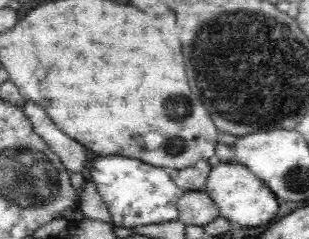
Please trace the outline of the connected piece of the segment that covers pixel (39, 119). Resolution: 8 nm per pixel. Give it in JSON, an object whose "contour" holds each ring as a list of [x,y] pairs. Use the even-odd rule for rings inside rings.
{"contour":[[[28,101],[21,107],[31,121],[34,131],[50,146],[50,149],[61,159],[64,167],[70,172],[86,173],[87,165],[92,159],[92,154],[84,145],[70,139],[66,133],[62,133],[46,115],[46,111],[36,105],[34,101]]]}

